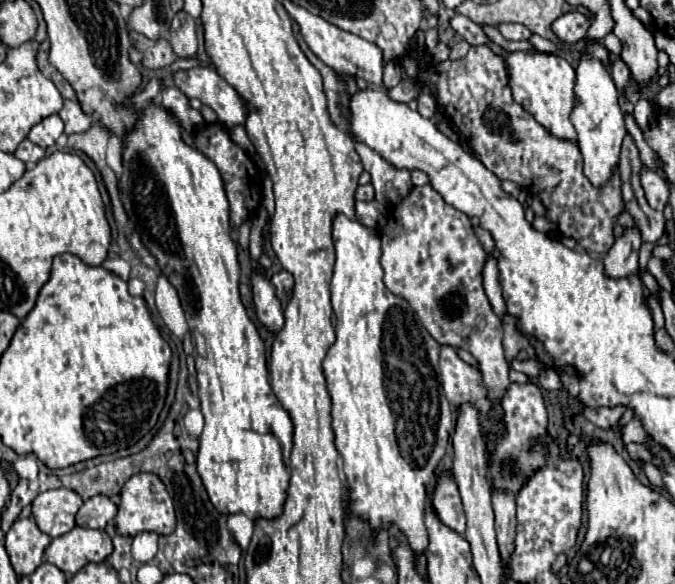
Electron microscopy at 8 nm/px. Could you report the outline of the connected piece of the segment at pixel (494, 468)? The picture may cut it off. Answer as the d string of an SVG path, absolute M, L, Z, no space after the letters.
M532 382L530 384L510 384L510 388L502 400L502 408L504 408L506 436L502 436L498 440L494 438L494 442L498 446L496 446L492 460L488 464L488 480L494 488L512 488L514 492L518 492L520 486L524 484L524 480L528 480L536 468L544 466L544 454L530 452L530 440L534 436L546 434L548 412L544 406L542 392Z

